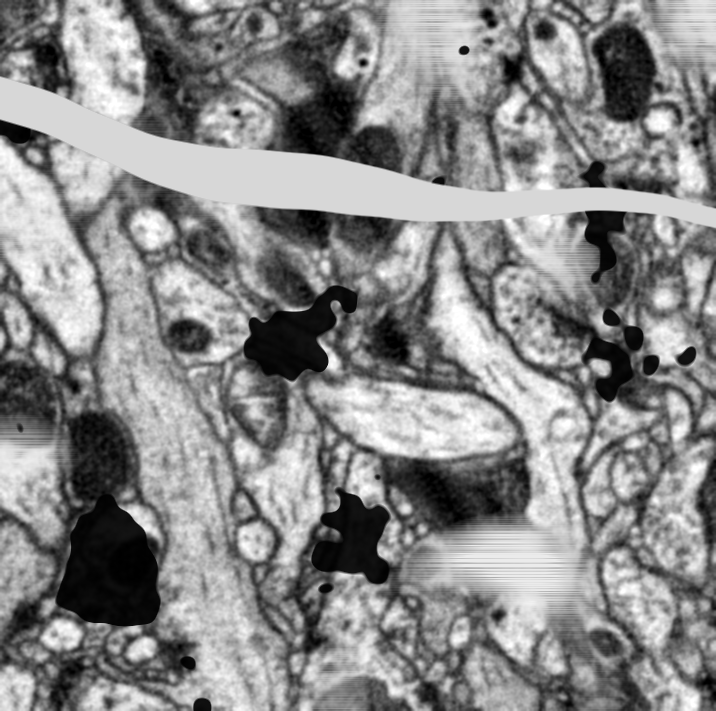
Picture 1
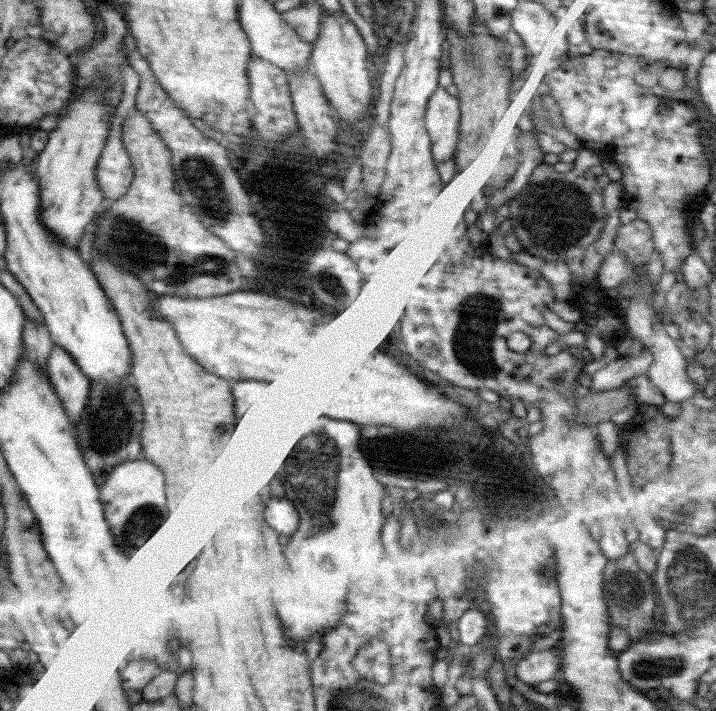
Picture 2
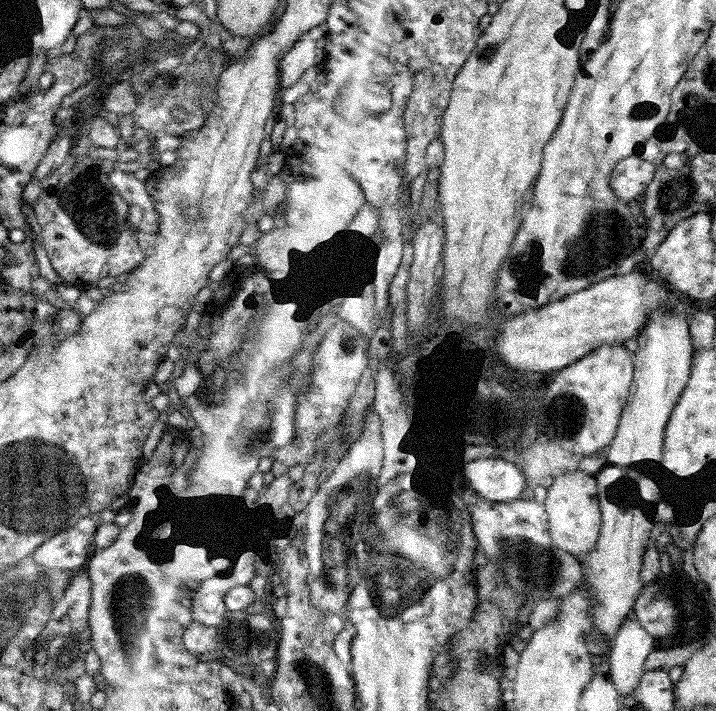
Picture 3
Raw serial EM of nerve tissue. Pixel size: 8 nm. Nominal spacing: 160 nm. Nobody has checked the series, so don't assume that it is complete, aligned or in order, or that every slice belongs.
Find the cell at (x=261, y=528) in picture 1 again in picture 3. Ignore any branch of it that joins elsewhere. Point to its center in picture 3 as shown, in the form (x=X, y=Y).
(x=494, y=480)

